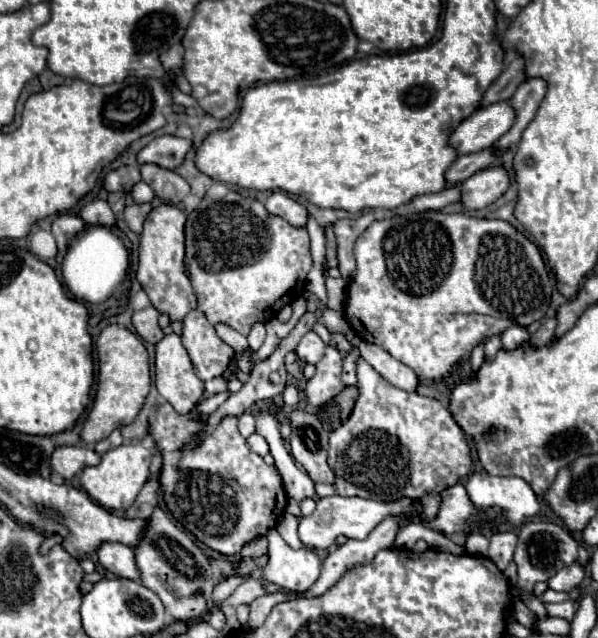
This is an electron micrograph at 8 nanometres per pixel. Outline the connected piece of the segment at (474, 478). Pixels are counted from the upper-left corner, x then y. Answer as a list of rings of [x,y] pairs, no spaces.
[[[479,471],[469,475],[465,489],[475,507],[499,505],[507,509],[507,521],[513,525],[521,525],[541,507],[535,491],[521,477],[491,477]]]

